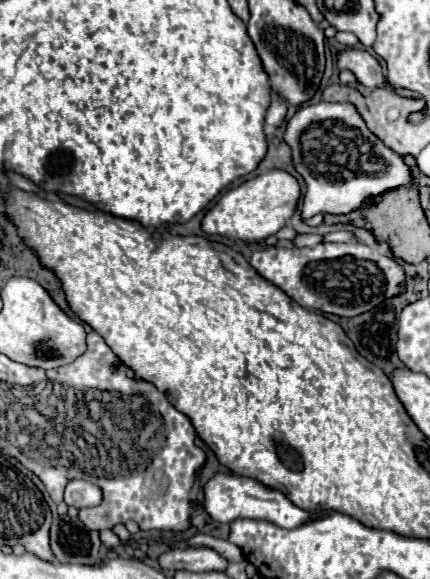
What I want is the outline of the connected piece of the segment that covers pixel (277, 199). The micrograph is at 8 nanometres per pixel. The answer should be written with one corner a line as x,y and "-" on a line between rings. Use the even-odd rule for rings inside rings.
272,169
264,175
248,179
242,185
226,191
218,199
218,203
206,213
202,221
202,229
208,235
224,235
248,243
262,241
270,235
276,235
286,225
286,221
296,211
298,201
300,201
298,181
282,169

